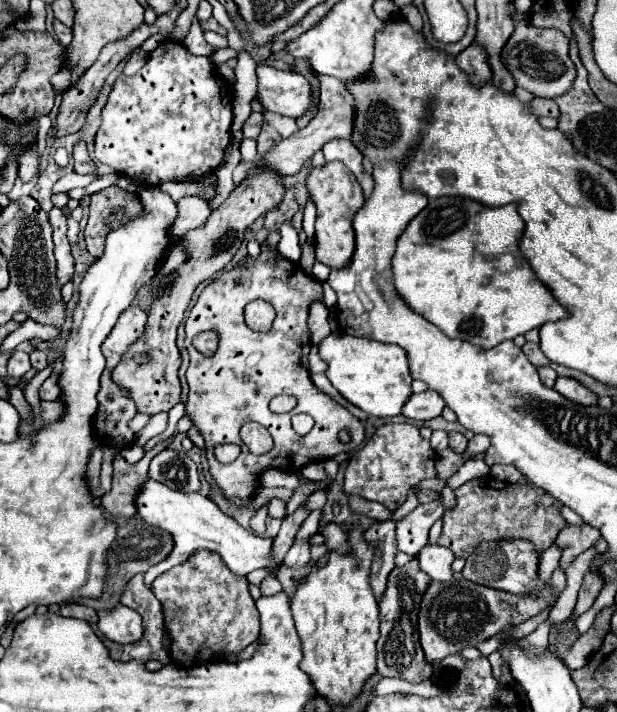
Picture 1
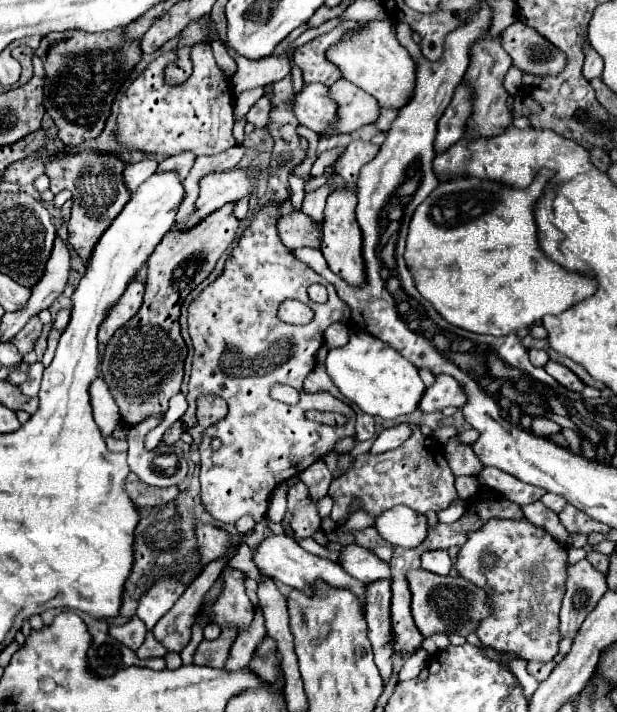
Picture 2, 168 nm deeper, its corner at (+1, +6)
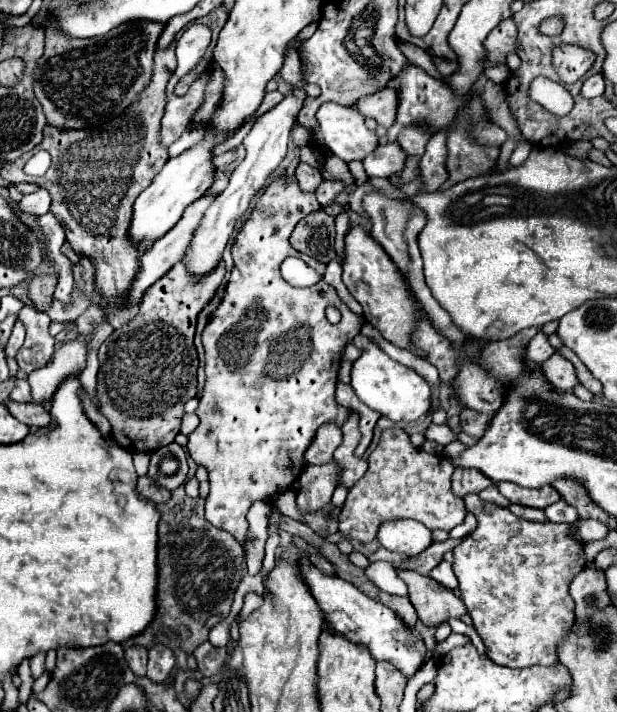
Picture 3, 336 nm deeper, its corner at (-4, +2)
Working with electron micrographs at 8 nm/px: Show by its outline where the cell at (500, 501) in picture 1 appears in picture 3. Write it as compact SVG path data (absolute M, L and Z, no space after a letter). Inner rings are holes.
M448 538L444 542L432 542L418 556L402 560L400 566L398 566L398 570L414 570L414 572L420 572L420 574L430 574L430 570L442 562L444 554L448 550L454 550L458 544L460 544L460 540L456 540L456 538Z

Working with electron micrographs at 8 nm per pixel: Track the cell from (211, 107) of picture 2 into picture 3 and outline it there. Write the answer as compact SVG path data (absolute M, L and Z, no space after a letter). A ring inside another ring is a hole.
M172 74L168 80L168 86L166 86L166 108L164 108L160 134L158 134L158 142L166 148L170 144L174 144L182 136L182 132L192 124L198 108L204 102L206 84L210 82L210 76L196 78L194 84L190 86L190 92L186 92L184 96L174 94L176 82L178 82L178 78L176 78L176 74Z

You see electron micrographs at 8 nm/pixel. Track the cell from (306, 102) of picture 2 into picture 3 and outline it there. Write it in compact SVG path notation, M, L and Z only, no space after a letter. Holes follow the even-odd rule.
M324 102L316 112L316 120L324 144L344 162L362 160L378 146L376 134L364 126L364 118L354 106Z

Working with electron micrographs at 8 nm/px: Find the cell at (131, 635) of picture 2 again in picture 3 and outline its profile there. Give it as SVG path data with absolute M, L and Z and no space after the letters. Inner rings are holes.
M128 646L126 648L126 662L136 676L144 676L146 674L146 662L148 662L146 648L144 646Z

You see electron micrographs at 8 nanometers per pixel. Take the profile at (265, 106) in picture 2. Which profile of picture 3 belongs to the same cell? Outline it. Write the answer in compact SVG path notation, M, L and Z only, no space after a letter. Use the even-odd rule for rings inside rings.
M274 90L274 92L268 92L266 96L264 96L264 100L262 100L262 104L260 104L260 110L256 112L256 116L262 116L262 114L266 114L268 110L272 110L276 104L280 104L284 100L284 96L278 92L278 90Z

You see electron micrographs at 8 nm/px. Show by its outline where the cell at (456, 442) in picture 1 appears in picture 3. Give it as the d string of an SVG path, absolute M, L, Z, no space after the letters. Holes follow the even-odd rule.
M456 468L452 474L452 490L456 496L466 496L470 492L478 494L480 490L492 486L492 480L486 478L480 470L476 468Z

